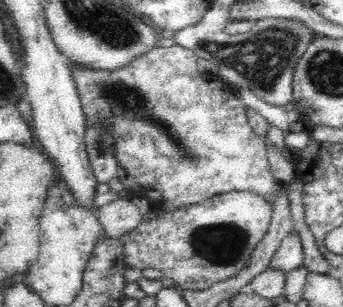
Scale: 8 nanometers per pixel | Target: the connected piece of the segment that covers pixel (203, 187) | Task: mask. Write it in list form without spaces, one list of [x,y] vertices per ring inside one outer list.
[[[177,43],[170,47],[155,47],[147,54],[135,58],[129,66],[123,66],[121,70],[115,72],[106,72],[105,70],[90,70],[83,66],[71,64],[71,73],[75,81],[82,111],[84,112],[85,123],[97,126],[103,120],[110,120],[110,135],[113,137],[114,155],[120,168],[120,180],[123,183],[123,188],[129,197],[145,196],[150,202],[171,201],[171,203],[183,207],[184,205],[197,205],[212,196],[225,192],[243,192],[249,191],[259,196],[262,196],[269,204],[275,202],[276,190],[279,188],[279,181],[272,173],[268,150],[263,138],[253,132],[249,117],[245,112],[242,101],[235,96],[231,85],[227,81],[223,81],[218,73],[203,73],[199,70],[199,64],[195,51],[183,48]]]

